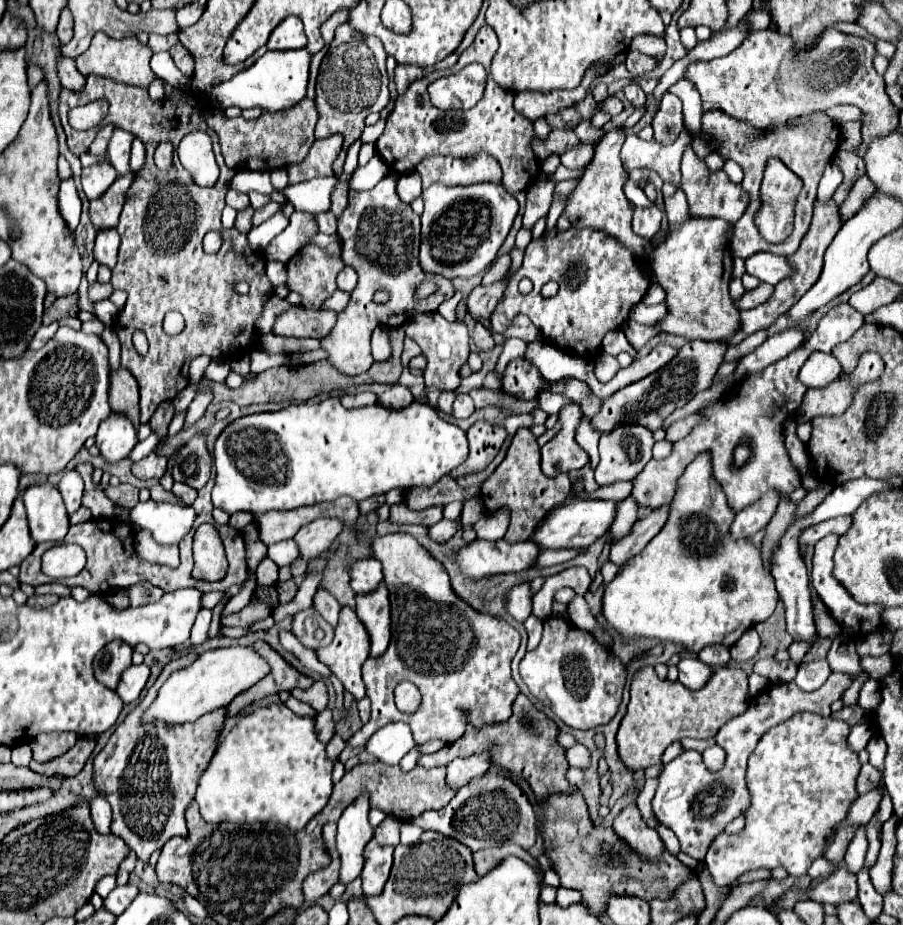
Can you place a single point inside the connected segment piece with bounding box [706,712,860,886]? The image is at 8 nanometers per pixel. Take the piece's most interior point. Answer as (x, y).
(802, 779)

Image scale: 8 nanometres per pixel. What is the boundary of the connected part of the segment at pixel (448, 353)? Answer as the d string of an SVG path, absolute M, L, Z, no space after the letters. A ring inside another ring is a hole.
M426 312L426 314L410 316L410 320L406 320L406 324L404 324L404 330L406 330L406 336L412 338L422 348L422 354L428 360L426 370L424 370L426 392L430 392L434 388L456 390L460 384L458 370L468 360L468 354L470 354L470 348L468 348L470 336L468 336L466 324L464 322L448 322L440 312Z

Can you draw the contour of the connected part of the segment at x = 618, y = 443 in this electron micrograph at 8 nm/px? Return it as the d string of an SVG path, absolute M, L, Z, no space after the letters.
M618 424L610 432L602 432L600 436L600 462L596 466L596 482L600 486L614 484L618 480L632 480L652 458L652 446L654 446L654 434L652 430L640 426L640 424Z

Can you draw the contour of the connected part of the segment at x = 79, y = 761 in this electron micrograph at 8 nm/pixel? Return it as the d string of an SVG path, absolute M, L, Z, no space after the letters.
M82 736L78 738L78 742L62 756L58 758L52 758L48 762L36 762L32 760L30 762L30 768L40 772L40 774L46 774L46 776L52 776L52 774L60 774L60 776L76 776L82 766L86 764L86 760L90 758L92 750L96 746L96 740L88 738L88 736Z

